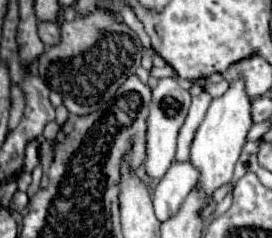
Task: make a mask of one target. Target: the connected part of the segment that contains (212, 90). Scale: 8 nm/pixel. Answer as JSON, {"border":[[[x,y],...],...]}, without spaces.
{"border":[[[204,78],[192,80],[192,83],[201,87],[202,90],[208,92],[213,98],[223,95],[228,89],[229,84],[226,80],[211,84]]]}

